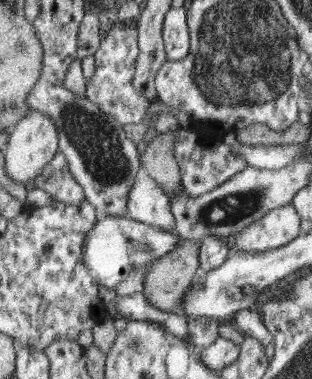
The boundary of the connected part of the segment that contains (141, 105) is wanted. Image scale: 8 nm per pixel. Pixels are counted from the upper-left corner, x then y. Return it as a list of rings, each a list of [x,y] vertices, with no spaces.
[[[115,24],[105,32],[98,51],[93,55],[95,71],[90,81],[87,81],[86,96],[92,103],[98,103],[98,107],[102,107],[102,110],[113,115],[121,123],[140,124],[151,102],[144,94],[140,94],[133,84],[140,53],[140,35],[138,35],[136,24],[126,27]]]

